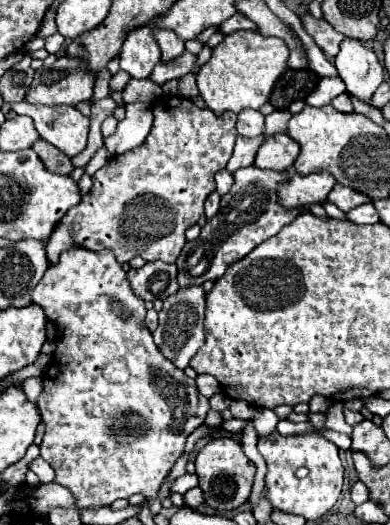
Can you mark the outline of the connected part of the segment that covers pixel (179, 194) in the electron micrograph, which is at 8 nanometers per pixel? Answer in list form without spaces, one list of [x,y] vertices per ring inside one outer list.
[[[161,96],[153,102],[153,128],[151,128],[151,134],[145,138],[145,142],[125,154],[119,154],[119,156],[113,156],[109,158],[109,162],[93,174],[93,186],[91,186],[91,192],[87,196],[83,196],[83,200],[79,202],[79,206],[73,206],[57,224],[57,228],[53,230],[51,238],[49,238],[49,244],[47,244],[47,260],[49,262],[57,262],[59,260],[59,254],[71,246],[83,246],[87,250],[95,250],[95,252],[101,252],[101,250],[111,250],[117,258],[117,262],[129,262],[131,258],[135,256],[141,256],[145,258],[147,262],[153,262],[153,260],[163,260],[163,262],[175,262],[185,246],[185,230],[195,226],[197,220],[203,216],[203,204],[207,200],[207,196],[211,192],[215,192],[215,172],[219,172],[221,168],[227,166],[231,154],[233,154],[233,146],[235,146],[235,138],[237,138],[237,130],[235,130],[235,122],[237,122],[237,114],[231,114],[231,112],[225,112],[221,116],[217,116],[215,112],[211,112],[209,108],[197,108],[189,98],[183,98],[183,96]]]

